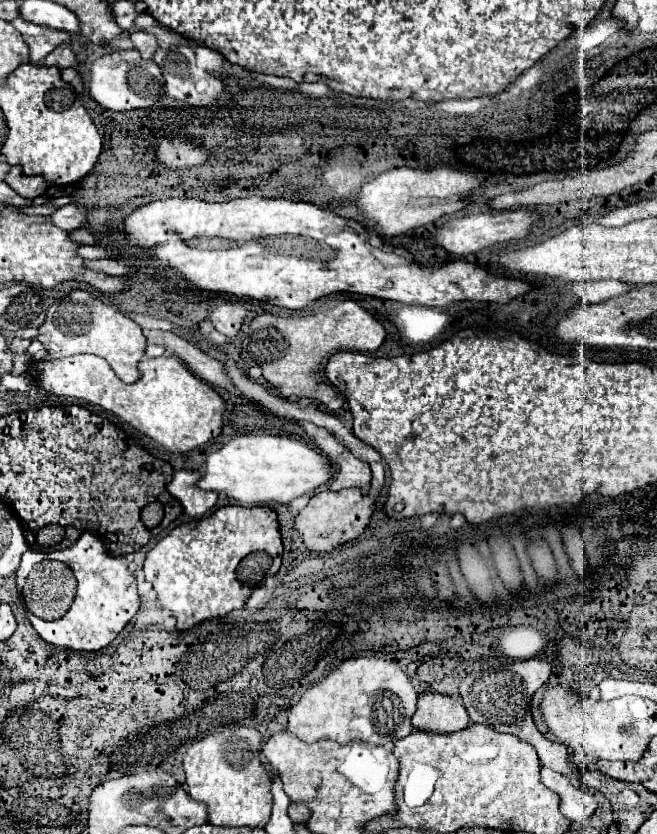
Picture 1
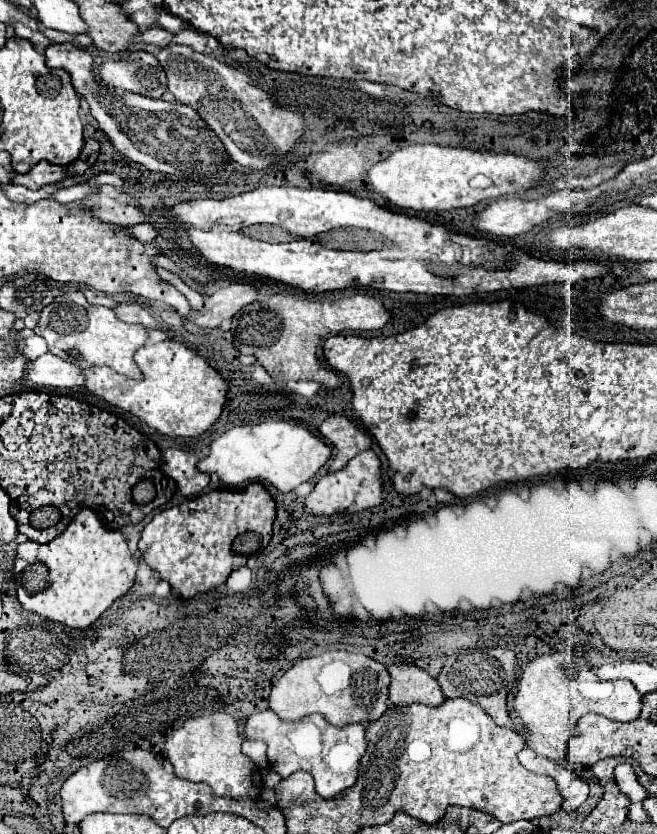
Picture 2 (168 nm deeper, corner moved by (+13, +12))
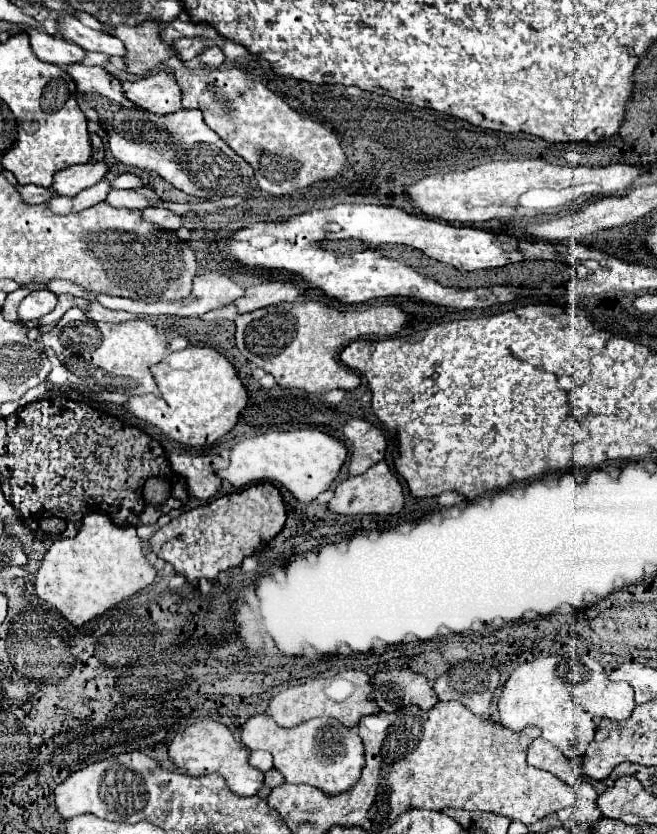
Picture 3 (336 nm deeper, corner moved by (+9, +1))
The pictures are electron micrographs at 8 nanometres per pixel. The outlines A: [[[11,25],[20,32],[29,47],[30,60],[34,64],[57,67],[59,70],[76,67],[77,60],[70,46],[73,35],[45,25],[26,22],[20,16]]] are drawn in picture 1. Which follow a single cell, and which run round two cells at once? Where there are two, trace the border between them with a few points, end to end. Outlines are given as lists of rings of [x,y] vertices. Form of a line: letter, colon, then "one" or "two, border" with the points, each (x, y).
A: two, border (69, 45), (59, 44), (41, 63)

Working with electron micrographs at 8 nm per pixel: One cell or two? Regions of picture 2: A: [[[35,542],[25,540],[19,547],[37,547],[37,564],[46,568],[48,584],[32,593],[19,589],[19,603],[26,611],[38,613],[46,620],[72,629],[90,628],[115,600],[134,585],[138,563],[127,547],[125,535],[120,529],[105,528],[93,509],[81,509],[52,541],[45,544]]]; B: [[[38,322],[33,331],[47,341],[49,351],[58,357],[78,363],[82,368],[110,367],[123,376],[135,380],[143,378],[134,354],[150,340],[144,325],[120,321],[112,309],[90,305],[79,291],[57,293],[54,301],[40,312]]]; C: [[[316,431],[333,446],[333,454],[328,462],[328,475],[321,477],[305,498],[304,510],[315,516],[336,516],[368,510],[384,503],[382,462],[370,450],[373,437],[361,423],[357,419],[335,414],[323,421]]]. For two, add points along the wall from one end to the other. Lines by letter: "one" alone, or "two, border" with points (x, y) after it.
A: one
B: one
C: two, border (369, 450), (366, 449), (360, 452), (338, 470), (329, 472)

